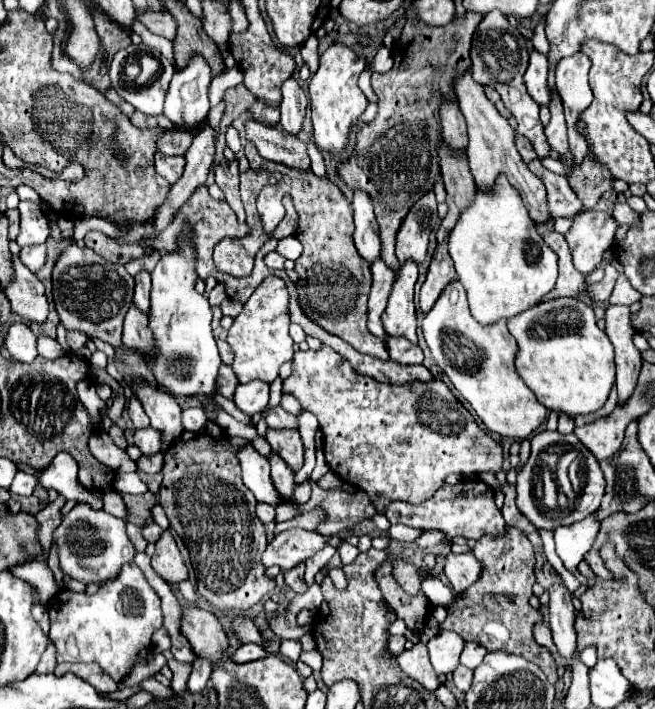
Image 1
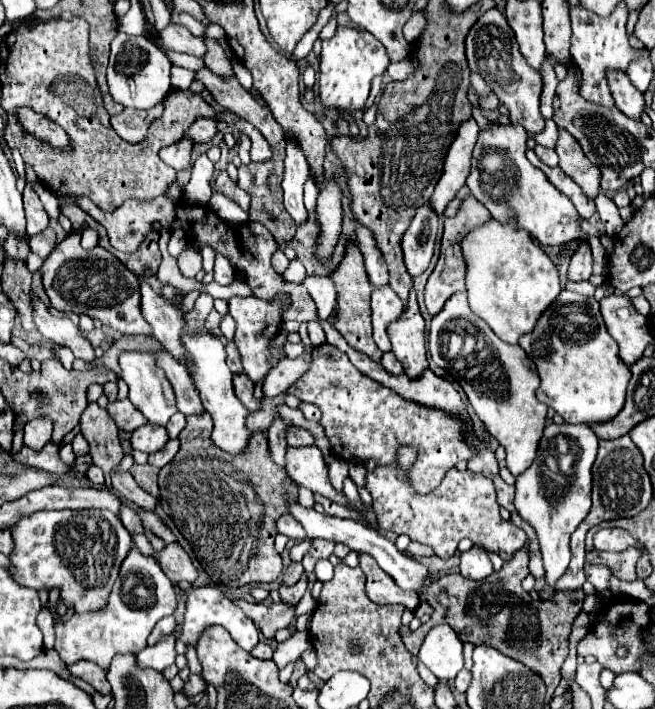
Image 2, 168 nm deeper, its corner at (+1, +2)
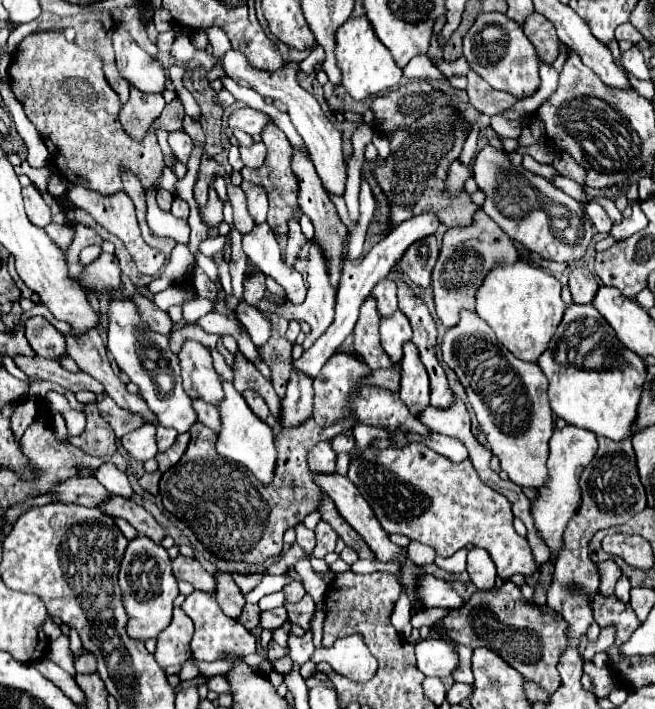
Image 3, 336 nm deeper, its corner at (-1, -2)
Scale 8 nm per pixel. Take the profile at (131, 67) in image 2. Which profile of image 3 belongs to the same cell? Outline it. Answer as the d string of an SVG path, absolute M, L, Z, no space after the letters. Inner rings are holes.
M115 29L113 33L115 61L119 75L135 89L143 93L163 93L167 71L159 59L153 59L143 51L135 39L125 29Z

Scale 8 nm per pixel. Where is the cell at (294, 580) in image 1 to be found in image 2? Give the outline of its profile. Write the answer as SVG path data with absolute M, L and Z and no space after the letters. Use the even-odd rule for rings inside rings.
M303 575L303 577L299 579L299 583L295 583L293 587L281 587L281 589L279 589L281 601L283 601L285 605L289 605L289 607L295 607L295 605L301 601L301 597L305 595L307 585L309 585L309 581L307 581L307 577Z

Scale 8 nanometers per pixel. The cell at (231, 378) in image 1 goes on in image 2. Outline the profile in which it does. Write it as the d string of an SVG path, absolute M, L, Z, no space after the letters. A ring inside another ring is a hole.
M245 373L233 375L233 385L235 385L235 395L241 399L241 403L245 403L245 407L247 407L249 411L261 409L261 401L255 399L255 395L253 395L255 383L253 383L251 379L247 379Z

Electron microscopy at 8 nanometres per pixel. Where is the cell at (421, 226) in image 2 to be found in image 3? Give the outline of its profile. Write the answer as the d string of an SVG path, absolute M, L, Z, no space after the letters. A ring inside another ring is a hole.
M429 235L427 239L419 239L419 243L411 245L409 251L403 253L403 259L399 261L403 273L421 287L431 285L431 271L435 267L435 261L439 257L439 247L435 235Z

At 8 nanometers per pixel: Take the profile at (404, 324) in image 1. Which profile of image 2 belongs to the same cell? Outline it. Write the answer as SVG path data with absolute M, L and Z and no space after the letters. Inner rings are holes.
M411 291L409 307L405 307L401 319L389 327L389 337L393 343L393 353L401 361L405 375L409 379L421 377L429 365L425 349L425 319L421 317L415 291Z

